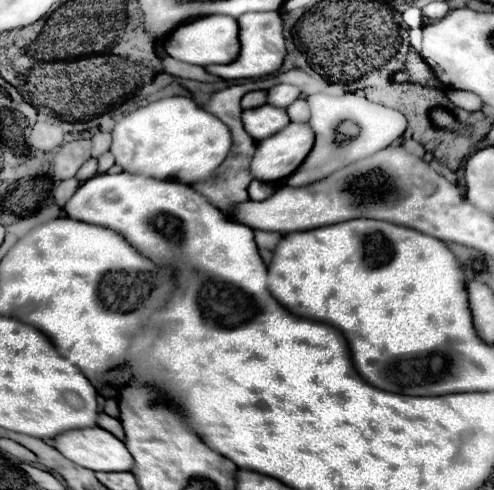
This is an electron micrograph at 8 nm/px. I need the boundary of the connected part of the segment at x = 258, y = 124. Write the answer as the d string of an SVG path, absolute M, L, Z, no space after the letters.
M264 104L260 108L244 110L242 112L242 124L244 124L244 130L254 140L264 140L264 138L280 132L280 128L288 126L290 118L288 118L284 108Z

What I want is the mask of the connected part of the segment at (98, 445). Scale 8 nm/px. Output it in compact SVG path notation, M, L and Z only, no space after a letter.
M100 426L62 432L54 438L54 448L74 464L94 472L124 472L134 464L128 448Z

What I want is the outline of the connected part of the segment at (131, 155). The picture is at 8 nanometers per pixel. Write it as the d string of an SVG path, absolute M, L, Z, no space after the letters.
M186 96L162 98L130 112L114 126L112 138L114 142L110 152L114 154L116 164L120 164L126 172L146 174L146 176L164 178L164 180L178 180L184 184L194 184L198 180L208 178L224 162L232 146L230 130L222 124L222 120L216 120L216 116L212 116L210 112L204 112L192 98L186 98Z

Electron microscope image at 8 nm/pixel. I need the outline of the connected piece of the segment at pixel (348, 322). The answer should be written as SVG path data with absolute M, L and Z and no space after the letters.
M350 220L344 224L334 224L330 228L318 228L312 232L292 232L292 234L284 236L278 242L278 246L274 250L274 258L268 266L268 290L294 316L318 320L318 322L324 322L324 324L330 324L330 326L342 330L342 334L346 336L346 340L350 344L352 358L358 364L360 362L384 362L394 356L406 356L406 354L418 354L418 352L434 352L442 344L448 346L452 342L452 336L454 336L454 346L466 348L466 344L470 344L470 336L476 336L476 330L472 326L470 308L468 308L466 278L462 274L462 268L460 268L456 256L450 252L450 248L444 242L440 242L432 236L426 236L422 232L416 232L416 230L404 228L404 226L394 226L394 224L380 222L380 220Z

